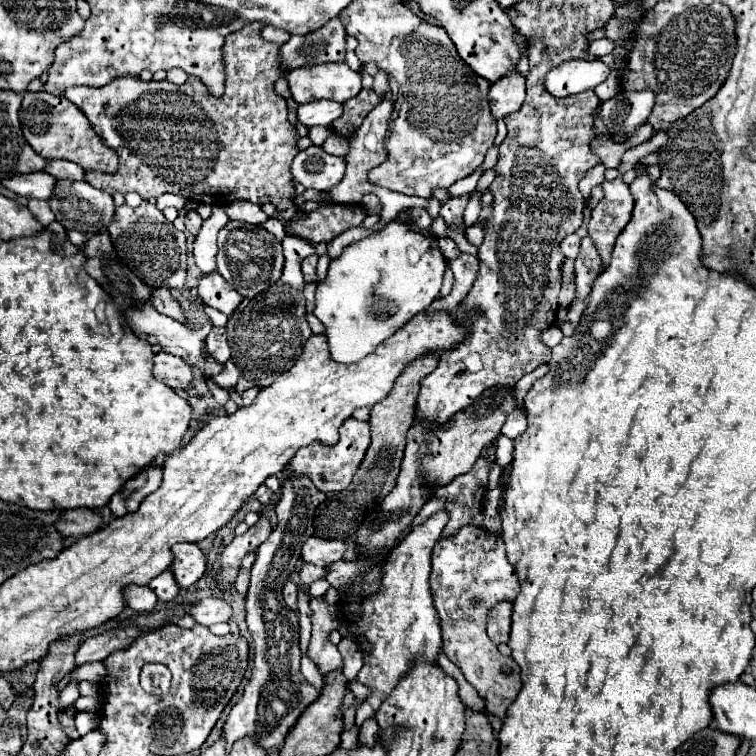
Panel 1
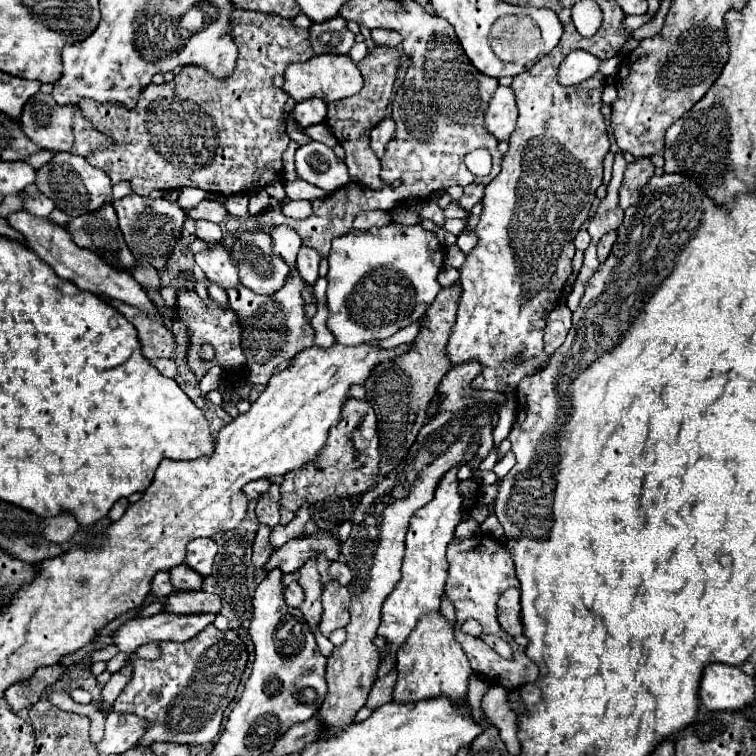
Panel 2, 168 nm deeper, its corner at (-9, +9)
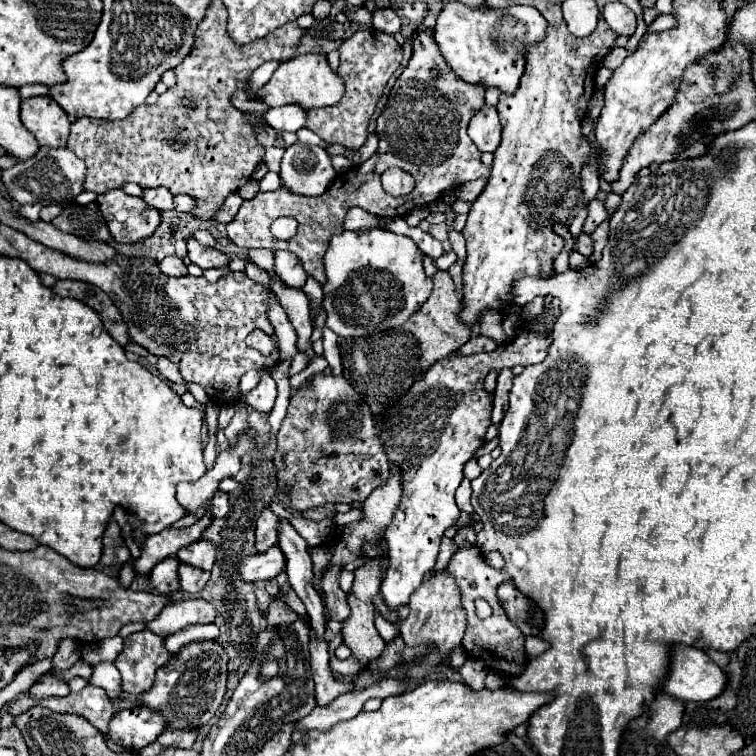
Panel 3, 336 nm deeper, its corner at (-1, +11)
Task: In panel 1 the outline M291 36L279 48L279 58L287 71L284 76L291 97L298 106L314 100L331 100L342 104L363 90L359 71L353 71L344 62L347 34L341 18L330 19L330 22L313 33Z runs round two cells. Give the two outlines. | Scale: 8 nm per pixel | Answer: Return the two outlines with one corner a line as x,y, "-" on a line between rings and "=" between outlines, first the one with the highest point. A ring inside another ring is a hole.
339,17
330,19
330,22
313,33
291,36
279,48
280,62
286,71
345,60
347,34
=
345,62
308,65
284,73
292,99
298,103
331,100
344,103
363,90
359,71
353,71

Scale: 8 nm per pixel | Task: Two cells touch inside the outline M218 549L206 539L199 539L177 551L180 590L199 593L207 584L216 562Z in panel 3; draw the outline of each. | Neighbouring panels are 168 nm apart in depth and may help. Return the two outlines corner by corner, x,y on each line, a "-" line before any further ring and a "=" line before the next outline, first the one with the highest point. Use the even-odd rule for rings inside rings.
206,539
196,540
192,544
181,548
176,554
180,563
206,571
213,569
217,555
218,549
215,544
=
179,563
178,571
181,591
199,593
209,581
210,571
195,566

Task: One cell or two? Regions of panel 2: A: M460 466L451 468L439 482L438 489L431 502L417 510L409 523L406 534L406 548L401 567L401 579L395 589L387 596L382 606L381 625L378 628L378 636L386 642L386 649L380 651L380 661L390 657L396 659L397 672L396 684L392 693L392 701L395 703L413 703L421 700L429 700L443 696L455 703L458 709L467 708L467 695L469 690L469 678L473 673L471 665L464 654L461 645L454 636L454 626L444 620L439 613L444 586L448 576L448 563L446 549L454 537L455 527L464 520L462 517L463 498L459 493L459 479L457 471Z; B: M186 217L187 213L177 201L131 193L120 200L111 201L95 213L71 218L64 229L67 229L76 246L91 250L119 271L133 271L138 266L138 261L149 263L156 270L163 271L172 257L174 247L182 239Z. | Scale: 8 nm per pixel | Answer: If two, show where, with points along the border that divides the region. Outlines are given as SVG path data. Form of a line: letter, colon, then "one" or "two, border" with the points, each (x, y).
A: two, border (438, 613), (427, 612), (417, 621), (397, 651), (396, 658)
B: two, border (111, 203), (123, 241), (137, 261)

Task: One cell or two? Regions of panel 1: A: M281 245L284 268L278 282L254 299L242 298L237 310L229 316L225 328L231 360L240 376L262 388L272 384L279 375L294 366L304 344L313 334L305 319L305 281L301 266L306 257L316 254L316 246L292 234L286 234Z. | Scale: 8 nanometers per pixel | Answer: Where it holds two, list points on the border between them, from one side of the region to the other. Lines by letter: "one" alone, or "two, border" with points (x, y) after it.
A: one

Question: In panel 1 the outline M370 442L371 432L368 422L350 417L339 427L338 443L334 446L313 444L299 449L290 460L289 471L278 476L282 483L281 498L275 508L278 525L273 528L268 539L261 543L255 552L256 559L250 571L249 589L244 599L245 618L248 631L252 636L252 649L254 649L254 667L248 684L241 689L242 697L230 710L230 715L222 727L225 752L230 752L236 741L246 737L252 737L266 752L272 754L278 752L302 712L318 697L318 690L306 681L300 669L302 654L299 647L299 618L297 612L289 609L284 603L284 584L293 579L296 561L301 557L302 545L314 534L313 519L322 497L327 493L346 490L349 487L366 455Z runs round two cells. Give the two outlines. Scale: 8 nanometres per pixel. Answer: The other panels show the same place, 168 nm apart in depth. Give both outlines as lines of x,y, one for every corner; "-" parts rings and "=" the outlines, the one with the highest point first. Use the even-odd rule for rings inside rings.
350,417
339,427
338,443
334,446
313,444
299,449
294,458
290,460
289,471
279,474
278,477
281,483
292,478
307,477
312,481
314,487
318,488
322,496
330,492
346,490
352,483
370,442
371,432
368,422
=
307,477
283,482
281,498
275,508
278,525
255,552
249,589
244,599
245,618
254,649
254,667
248,684
241,689
242,697
230,710
222,727
225,752
230,752
236,741
246,737
252,737
266,752
278,752
302,712
318,697
318,690
306,681
300,669
302,654
299,647
299,618
297,612
284,603
283,589
284,584
295,575
302,545
314,534
313,519
322,497

